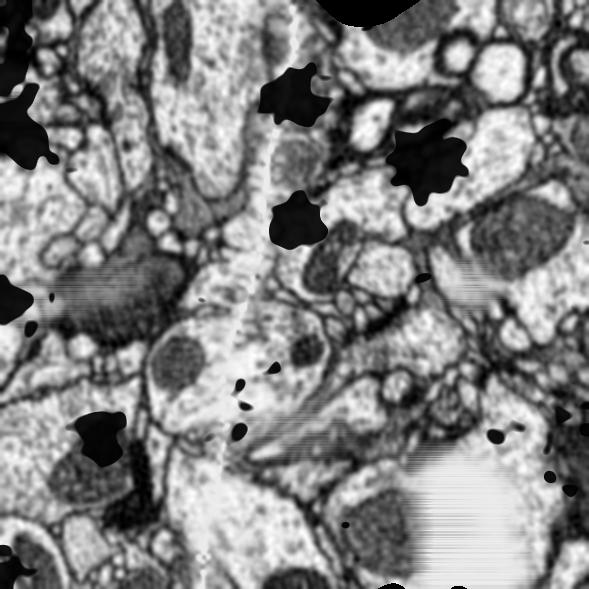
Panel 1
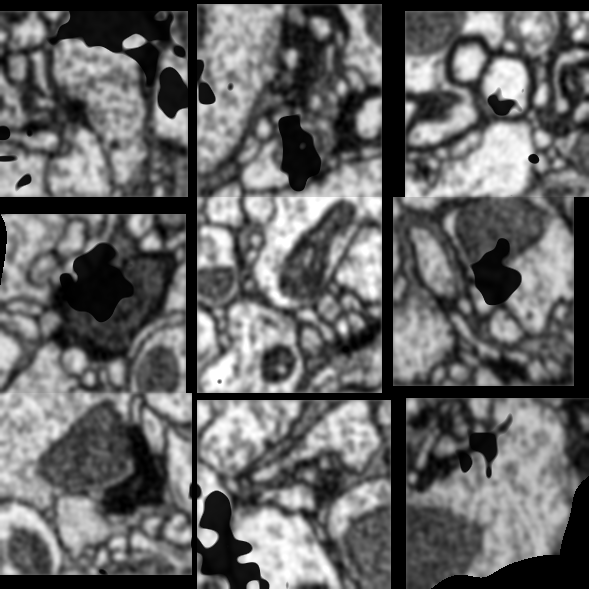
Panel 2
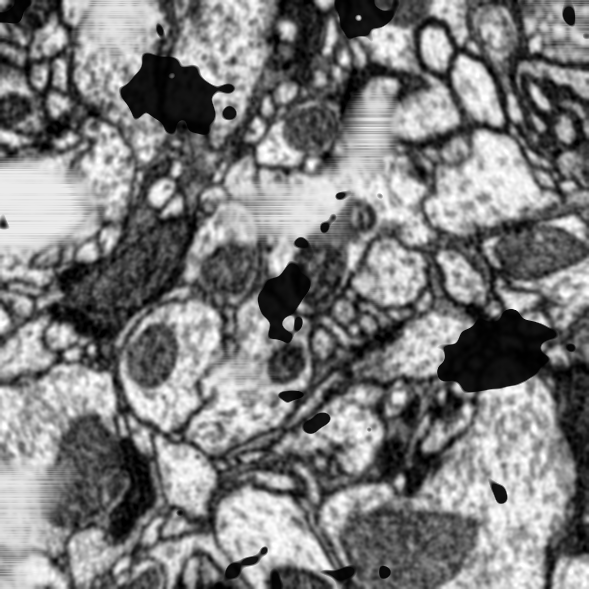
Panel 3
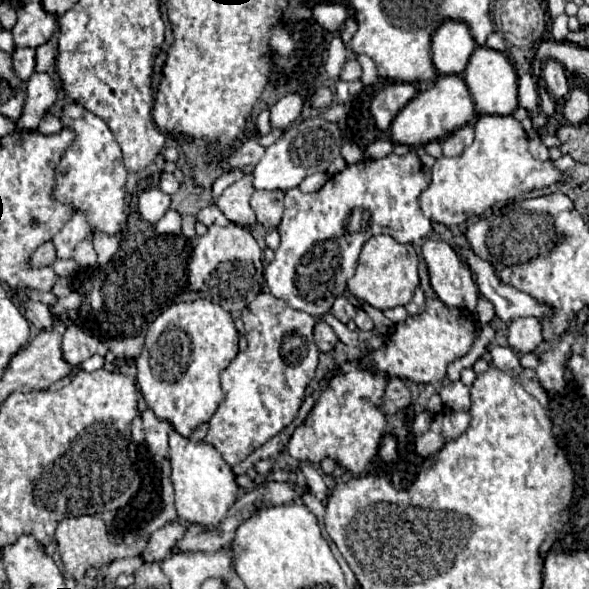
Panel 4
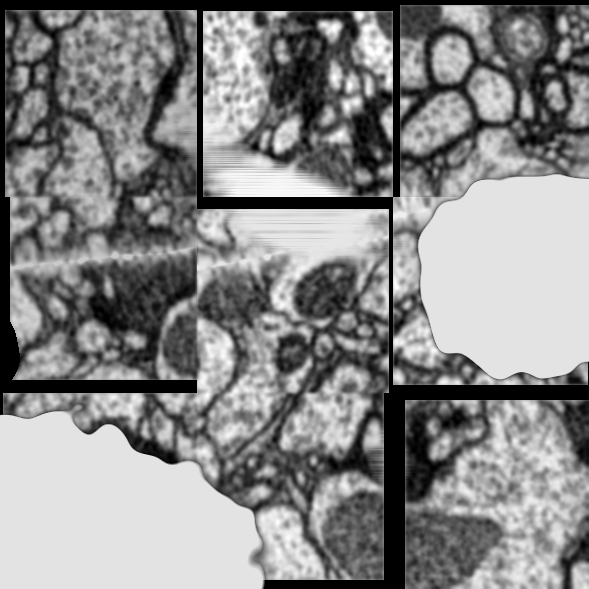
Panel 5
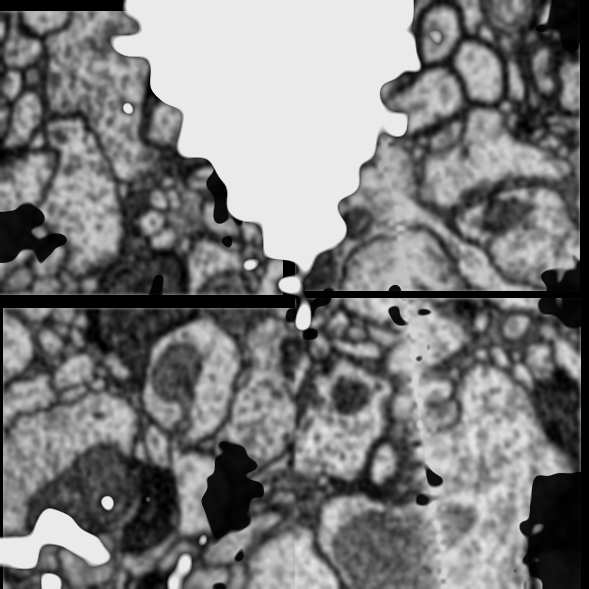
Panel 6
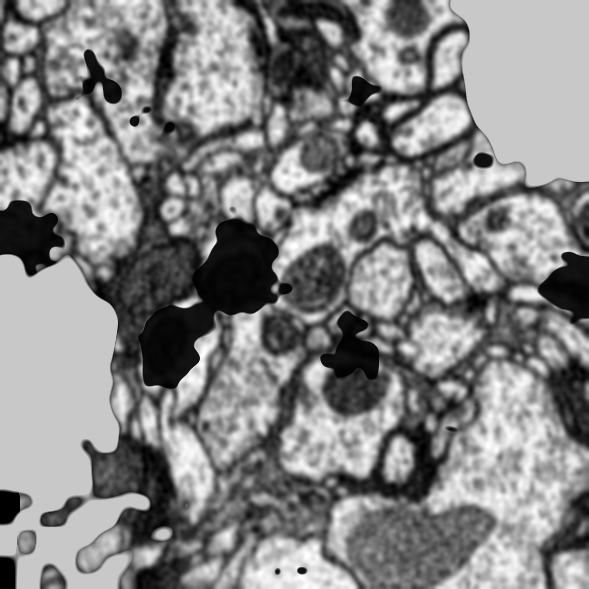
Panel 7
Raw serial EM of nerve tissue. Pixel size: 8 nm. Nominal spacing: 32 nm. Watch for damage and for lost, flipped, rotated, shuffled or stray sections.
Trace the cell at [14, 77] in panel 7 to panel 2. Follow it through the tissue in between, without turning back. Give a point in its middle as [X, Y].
[19, 69]

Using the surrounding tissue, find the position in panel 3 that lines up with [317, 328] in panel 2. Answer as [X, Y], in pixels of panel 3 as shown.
[329, 330]

